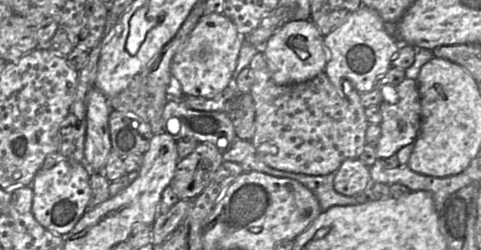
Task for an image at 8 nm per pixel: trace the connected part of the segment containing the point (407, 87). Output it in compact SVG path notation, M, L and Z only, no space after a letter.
M405 78L396 85L382 86L380 91L382 120L380 138L375 146L377 158L382 159L389 168L406 165L421 126L420 93L416 80Z

